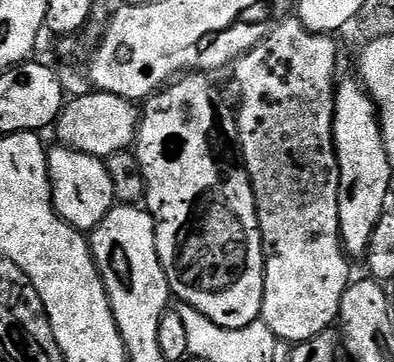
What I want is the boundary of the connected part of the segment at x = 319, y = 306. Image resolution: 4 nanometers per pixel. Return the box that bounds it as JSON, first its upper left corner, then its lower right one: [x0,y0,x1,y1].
[235,17,350,345]

